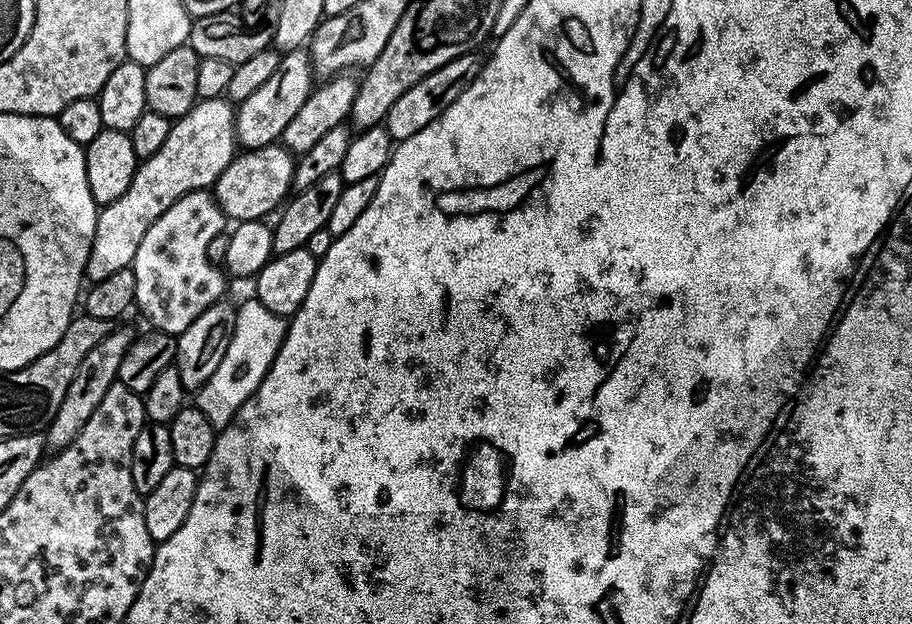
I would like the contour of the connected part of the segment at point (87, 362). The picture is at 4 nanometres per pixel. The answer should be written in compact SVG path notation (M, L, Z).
M113 327L112 332L106 334L106 338L102 338L102 342L98 342L98 346L94 346L94 350L86 354L86 358L82 358L78 370L74 370L74 379L70 382L70 387L66 389L66 398L62 398L62 406L58 406L58 414L54 414L54 418L48 423L46 444L49 449L65 448L70 446L70 442L74 442L74 438L78 438L82 426L90 422L90 414L98 410L98 402L102 402L106 390L110 390L110 386L117 383L122 358L126 358L126 350L130 350L133 339L134 332L130 329Z

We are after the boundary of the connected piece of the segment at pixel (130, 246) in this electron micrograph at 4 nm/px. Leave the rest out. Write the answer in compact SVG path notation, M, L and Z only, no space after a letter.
M224 98L197 99L195 106L173 123L164 145L150 154L150 158L137 163L134 178L130 186L126 186L126 194L114 198L114 202L97 211L90 258L84 267L85 277L97 284L117 270L131 268L134 254L138 254L138 246L142 238L146 238L146 230L150 230L150 226L154 226L154 222L158 222L158 218L162 218L178 198L211 189L237 152L233 105Z

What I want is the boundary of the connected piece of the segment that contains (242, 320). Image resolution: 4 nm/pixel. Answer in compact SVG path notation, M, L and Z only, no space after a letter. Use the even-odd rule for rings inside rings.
M248 298L244 305L236 308L236 321L234 322L233 337L226 348L226 354L218 368L210 376L208 381L195 393L195 407L210 418L210 422L217 430L225 428L238 414L238 410L258 390L262 378L270 370L274 358L284 341L286 331L285 317L278 314L270 314L262 302L254 298Z

